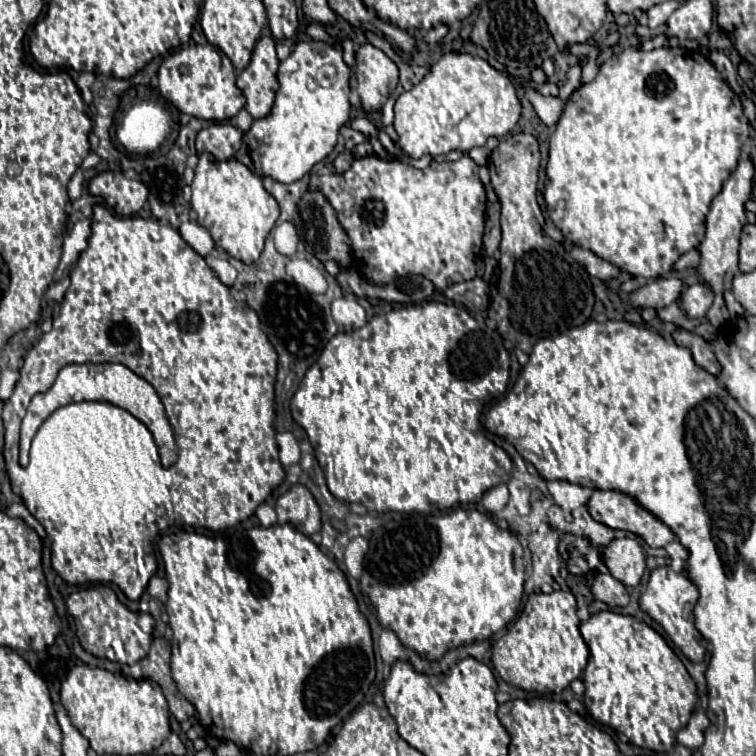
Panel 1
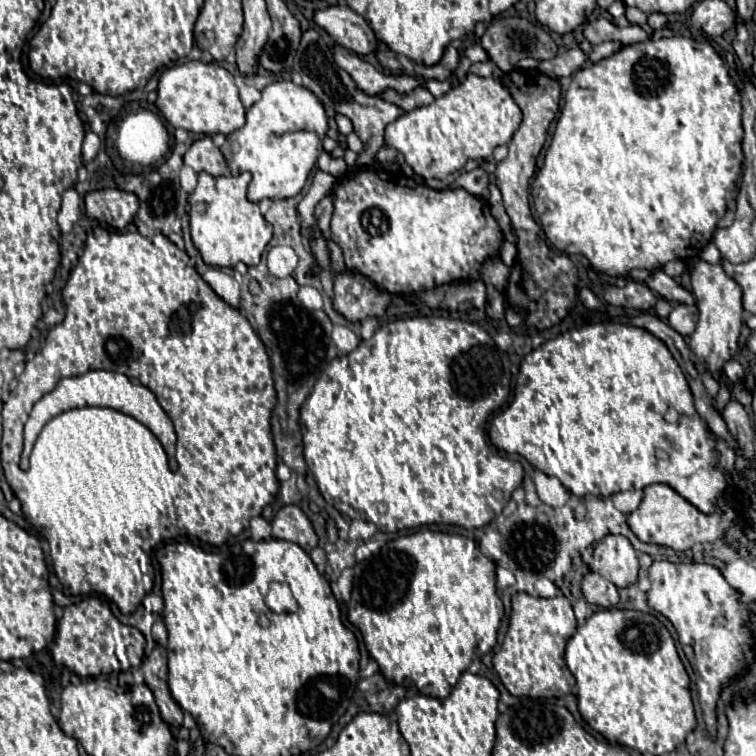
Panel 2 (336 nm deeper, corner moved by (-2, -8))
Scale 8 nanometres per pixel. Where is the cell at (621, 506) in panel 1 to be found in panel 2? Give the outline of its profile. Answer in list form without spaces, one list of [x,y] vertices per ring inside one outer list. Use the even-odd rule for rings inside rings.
[[[652,484],[644,488],[640,506],[628,514],[628,526],[642,542],[666,546],[672,550],[690,550],[696,542],[718,542],[722,540],[722,530],[726,530],[732,520],[734,510],[730,510],[724,502],[716,504],[714,514],[702,514],[666,484]]]

